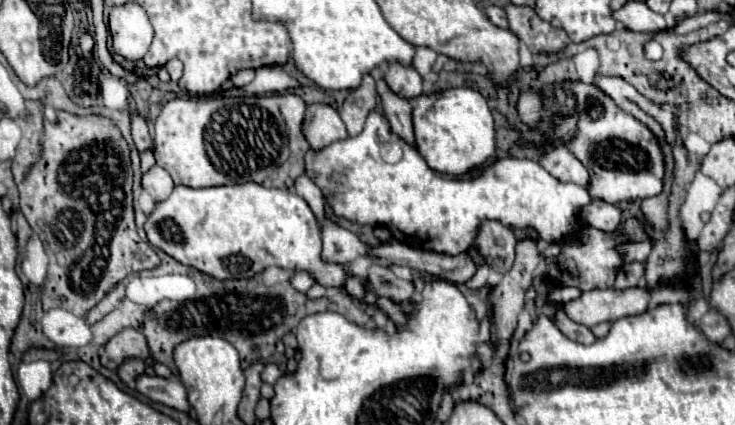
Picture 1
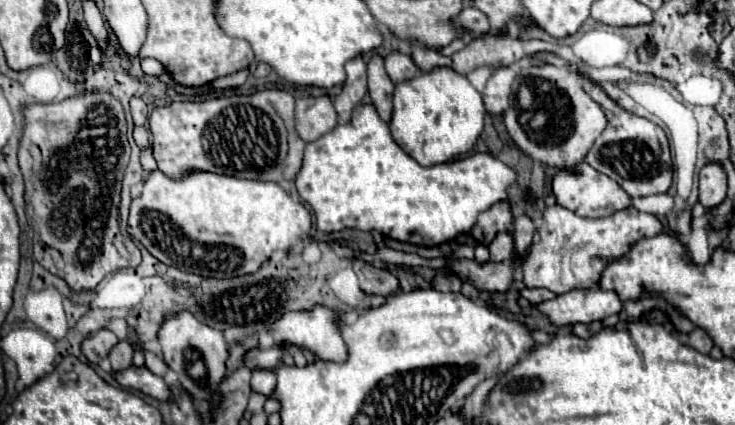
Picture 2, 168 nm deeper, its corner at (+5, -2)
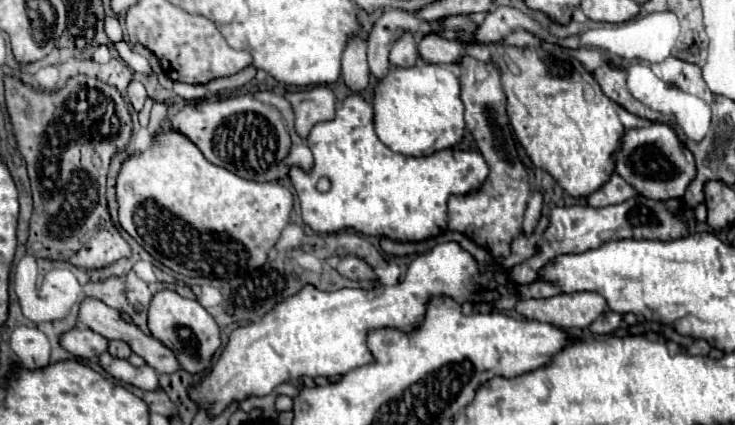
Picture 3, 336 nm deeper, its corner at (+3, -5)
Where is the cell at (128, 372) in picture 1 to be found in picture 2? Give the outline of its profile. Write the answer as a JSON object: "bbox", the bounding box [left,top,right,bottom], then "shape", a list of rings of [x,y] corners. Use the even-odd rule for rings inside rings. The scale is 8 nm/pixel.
{"bbox":[109,340,133,374],"shape":[[[121,340],[121,342],[109,352],[109,362],[111,362],[113,374],[131,368],[131,366],[133,366],[133,348],[131,348],[131,344],[125,342],[125,340]]]}

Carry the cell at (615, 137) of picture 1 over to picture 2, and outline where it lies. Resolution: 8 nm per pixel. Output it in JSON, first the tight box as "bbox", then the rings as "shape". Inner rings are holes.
{"bbox":[585,110,673,198],"shape":[[[605,110],[605,116],[607,116],[607,128],[595,140],[593,148],[587,152],[585,162],[593,166],[597,172],[615,180],[631,198],[667,192],[671,186],[673,168],[665,132],[657,124],[641,116],[635,116],[627,110],[621,110],[619,114]]]}

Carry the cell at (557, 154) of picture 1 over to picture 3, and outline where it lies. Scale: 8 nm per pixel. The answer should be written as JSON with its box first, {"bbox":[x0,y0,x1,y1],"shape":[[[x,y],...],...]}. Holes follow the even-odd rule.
{"bbox":[589,175,637,207],"shape":[[[613,175],[609,179],[609,183],[605,183],[605,187],[601,187],[599,191],[595,191],[593,195],[589,195],[589,205],[591,207],[607,207],[607,205],[617,205],[623,203],[627,199],[631,199],[633,195],[637,195],[637,191],[621,177],[621,175]]]}

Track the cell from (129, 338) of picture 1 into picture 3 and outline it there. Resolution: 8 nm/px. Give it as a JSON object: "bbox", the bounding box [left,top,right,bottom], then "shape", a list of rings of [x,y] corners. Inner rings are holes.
{"bbox":[59,329,107,359],"shape":[[[69,329],[59,337],[59,345],[79,359],[93,359],[107,349],[107,339],[91,329]]]}

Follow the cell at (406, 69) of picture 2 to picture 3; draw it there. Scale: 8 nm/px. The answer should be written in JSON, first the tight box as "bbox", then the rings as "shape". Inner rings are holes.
{"bbox":[389,33,419,67],"shape":[[[403,33],[393,45],[389,61],[391,65],[397,65],[397,67],[413,67],[413,63],[417,63],[417,57],[419,57],[419,51],[417,51],[417,41],[413,33]]]}

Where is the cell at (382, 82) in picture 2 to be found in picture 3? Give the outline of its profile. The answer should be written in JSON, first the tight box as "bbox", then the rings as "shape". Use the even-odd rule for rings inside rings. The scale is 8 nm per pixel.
{"bbox":[367,9,443,79],"shape":[[[387,9],[381,13],[381,17],[373,23],[373,29],[367,39],[367,59],[369,59],[369,69],[373,77],[383,79],[389,71],[389,49],[391,45],[405,33],[405,31],[437,31],[443,35],[441,19],[437,21],[419,21],[413,19],[411,13],[403,9]]]}

